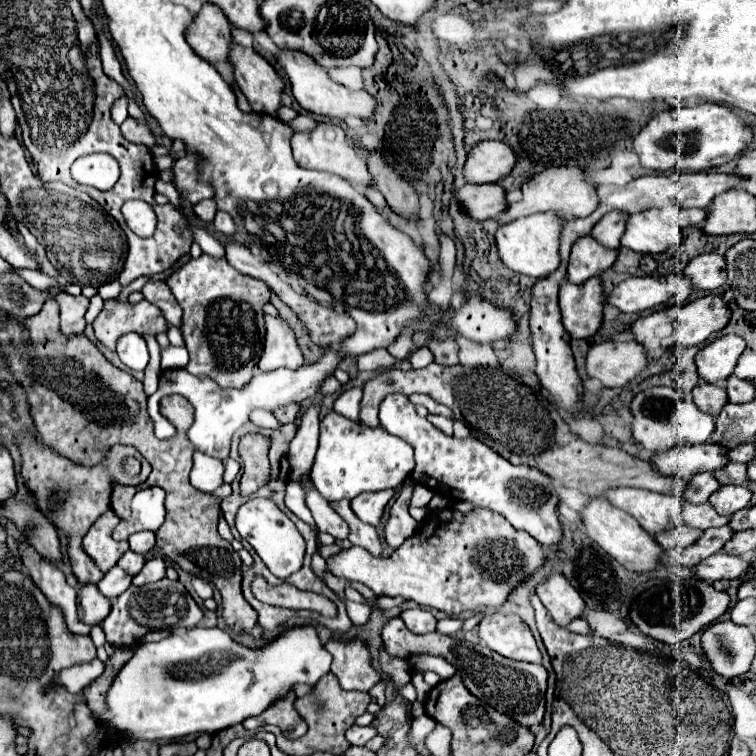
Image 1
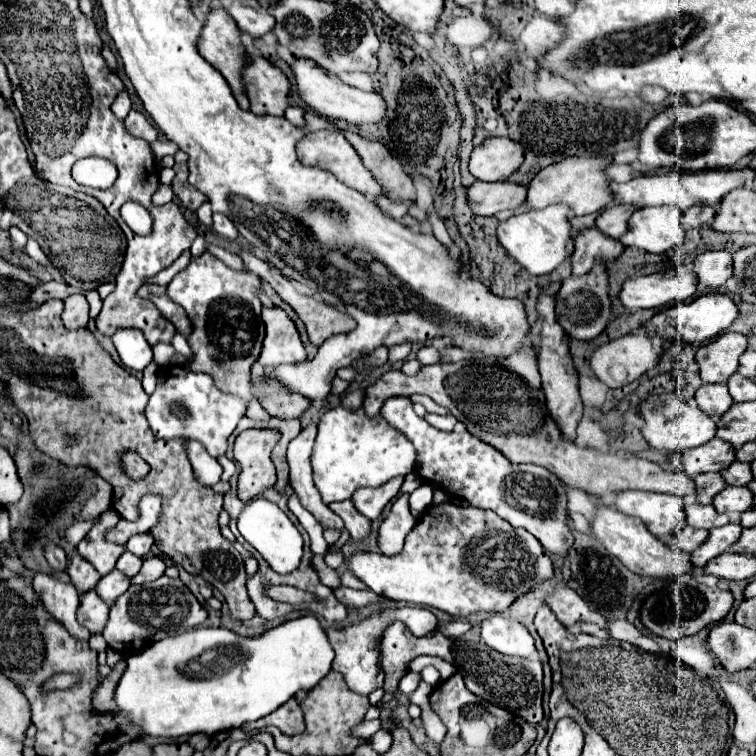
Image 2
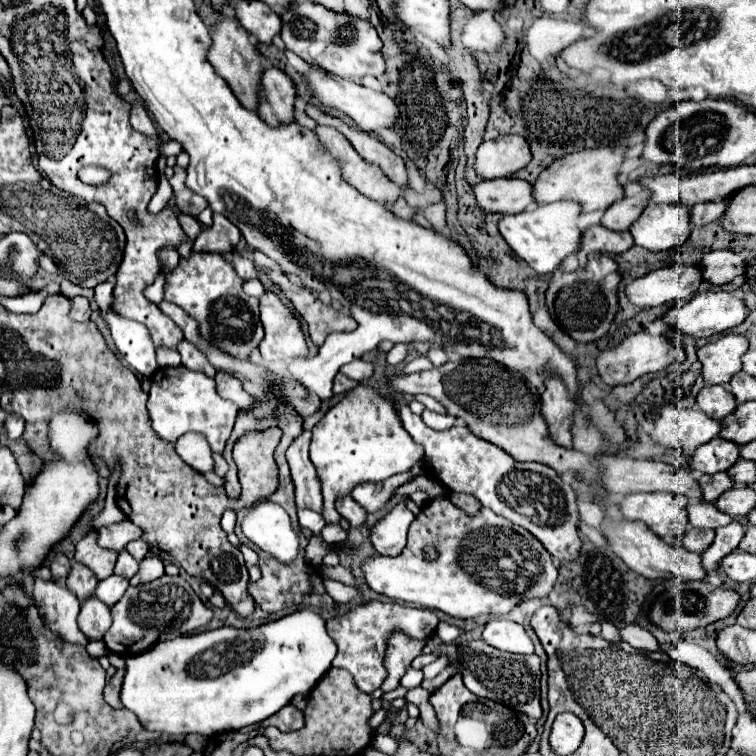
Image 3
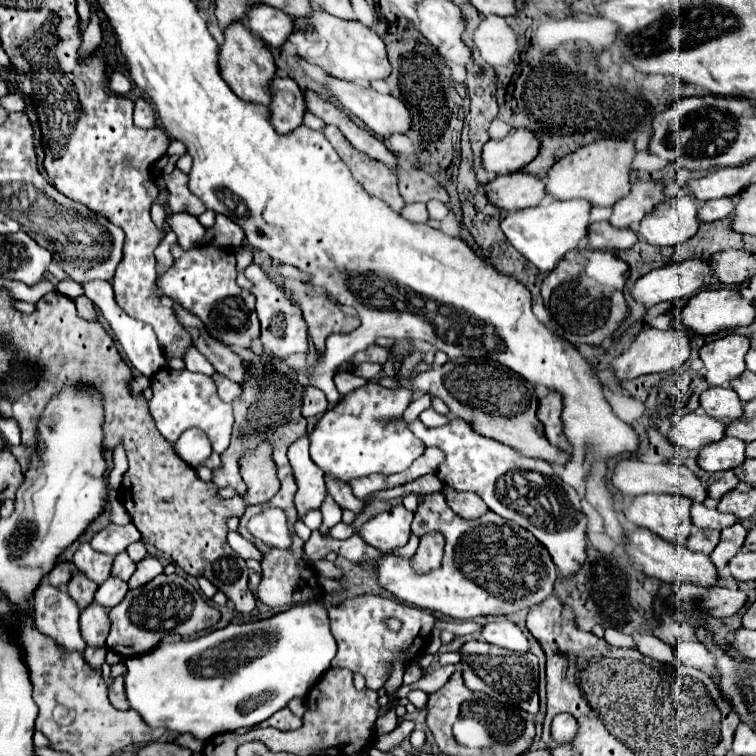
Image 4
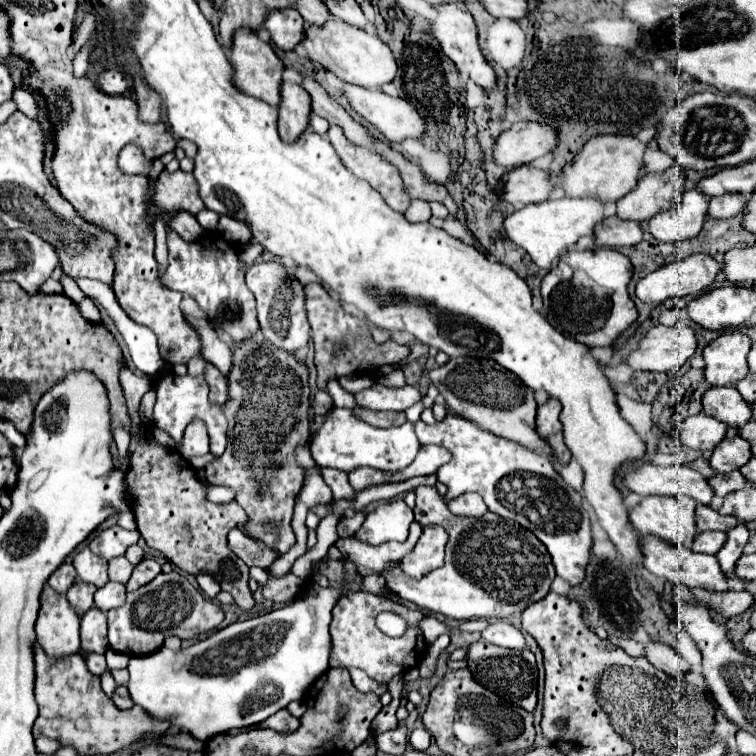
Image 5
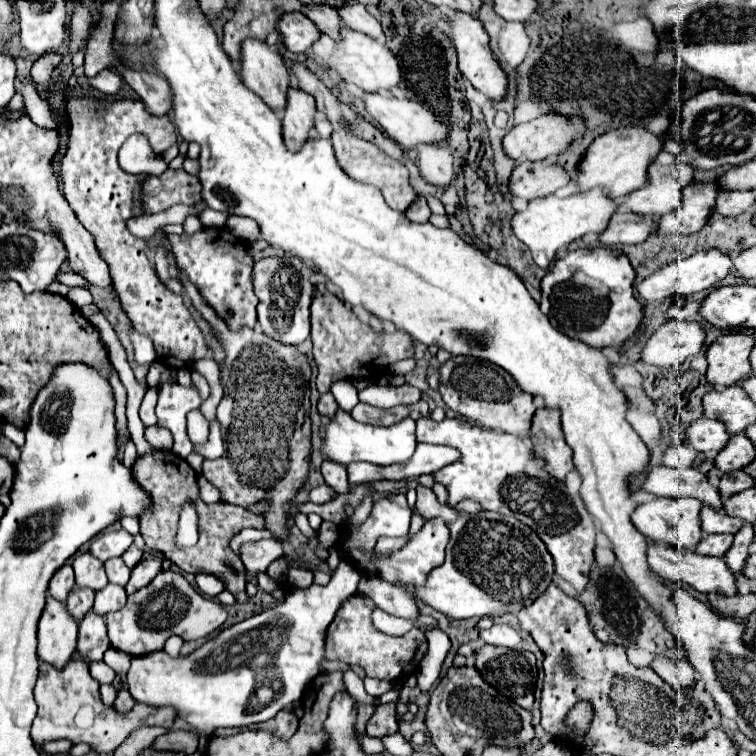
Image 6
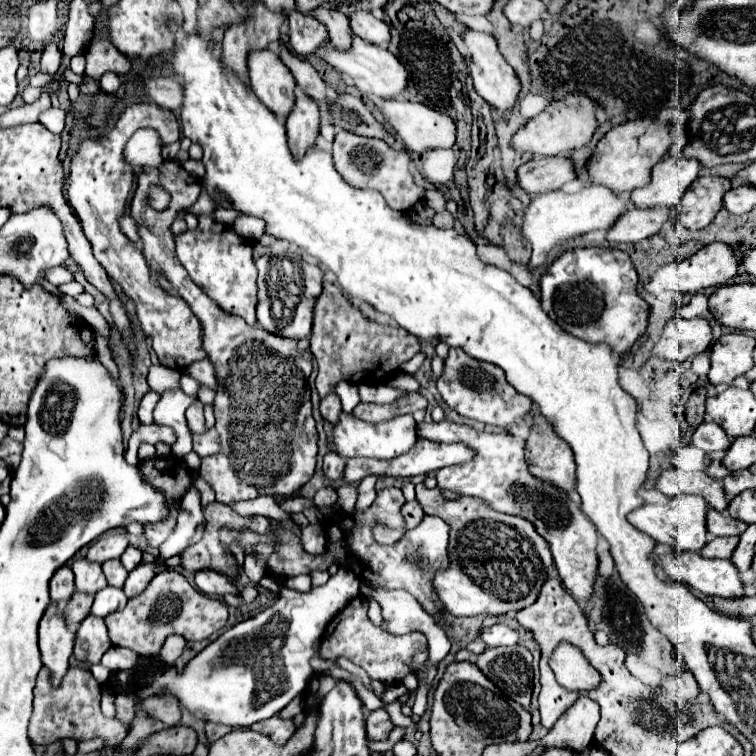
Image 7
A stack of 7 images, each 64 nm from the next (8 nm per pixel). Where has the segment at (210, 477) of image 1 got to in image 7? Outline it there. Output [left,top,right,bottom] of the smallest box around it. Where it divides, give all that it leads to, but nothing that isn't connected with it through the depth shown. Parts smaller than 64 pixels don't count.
[186,402,206,434]

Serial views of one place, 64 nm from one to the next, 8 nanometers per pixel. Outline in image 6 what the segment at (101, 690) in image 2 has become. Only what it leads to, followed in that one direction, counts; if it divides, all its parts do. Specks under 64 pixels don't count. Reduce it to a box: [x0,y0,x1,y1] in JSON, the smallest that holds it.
[114,690,136,712]

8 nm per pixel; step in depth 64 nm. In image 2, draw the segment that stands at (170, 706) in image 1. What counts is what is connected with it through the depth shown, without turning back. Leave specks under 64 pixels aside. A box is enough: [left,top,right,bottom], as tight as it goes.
[114,616,334,738]

